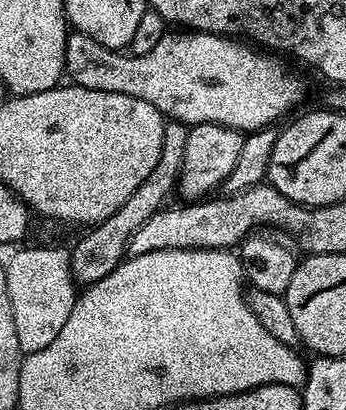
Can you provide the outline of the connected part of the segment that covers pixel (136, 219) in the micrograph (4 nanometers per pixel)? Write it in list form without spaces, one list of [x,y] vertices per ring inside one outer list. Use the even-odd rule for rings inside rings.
[[[168,120],[162,130],[162,154],[158,158],[158,166],[150,170],[150,175],[146,177],[146,182],[110,214],[95,226],[89,227],[88,232],[76,245],[70,248],[72,260],[72,276],[75,283],[80,286],[87,286],[106,278],[117,268],[121,260],[125,259],[128,251],[128,243],[138,226],[146,222],[154,213],[161,211],[165,207],[164,199],[168,196],[168,191],[177,187],[182,162],[184,161],[184,151],[186,150],[186,138],[188,137],[189,125],[182,123],[181,120]]]

